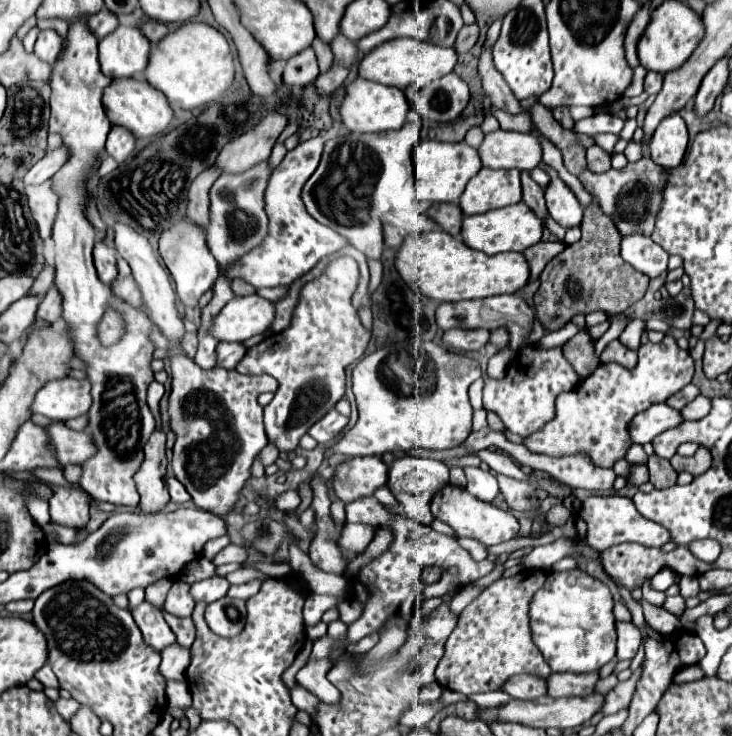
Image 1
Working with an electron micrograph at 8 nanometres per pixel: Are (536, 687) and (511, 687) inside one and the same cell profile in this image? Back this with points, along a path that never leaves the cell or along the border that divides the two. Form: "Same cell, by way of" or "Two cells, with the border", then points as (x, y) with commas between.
Same cell, by way of (530, 681)

